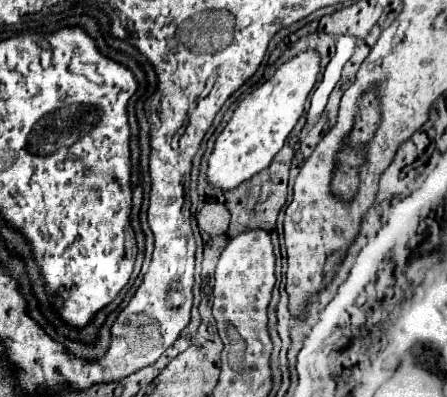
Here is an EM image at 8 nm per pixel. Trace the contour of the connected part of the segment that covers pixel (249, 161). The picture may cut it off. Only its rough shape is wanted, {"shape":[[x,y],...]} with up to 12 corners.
{"shape":[[316,51],[242,99],[214,143],[208,181],[266,169],[304,113]]}

